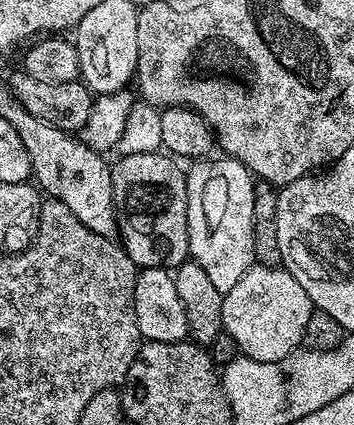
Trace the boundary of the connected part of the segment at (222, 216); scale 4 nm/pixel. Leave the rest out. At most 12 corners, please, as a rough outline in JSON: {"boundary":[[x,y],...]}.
{"boundary":[[188,169],[190,257],[225,295],[255,264],[256,178]]}

